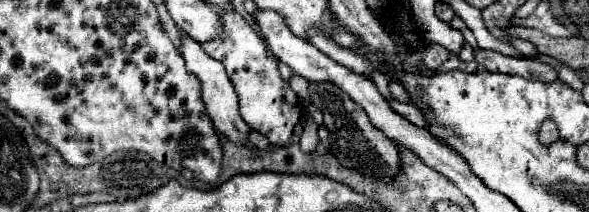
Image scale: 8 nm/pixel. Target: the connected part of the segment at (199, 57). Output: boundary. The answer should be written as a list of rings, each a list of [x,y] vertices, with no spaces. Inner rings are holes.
[[[181,33],[181,55],[185,59],[185,67],[189,73],[193,73],[197,77],[197,81],[201,83],[201,101],[205,105],[207,115],[211,117],[215,129],[219,135],[223,135],[225,139],[233,141],[233,143],[247,143],[247,135],[249,135],[249,127],[245,127],[245,121],[241,119],[239,111],[237,111],[237,93],[233,91],[233,85],[229,81],[229,77],[225,75],[225,69],[221,67],[221,63],[217,63],[215,59],[211,59],[209,55],[205,55],[201,43],[193,41],[189,35]]]

